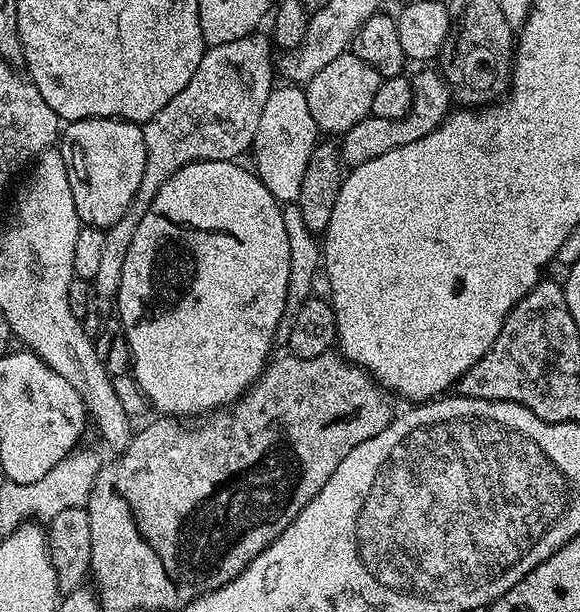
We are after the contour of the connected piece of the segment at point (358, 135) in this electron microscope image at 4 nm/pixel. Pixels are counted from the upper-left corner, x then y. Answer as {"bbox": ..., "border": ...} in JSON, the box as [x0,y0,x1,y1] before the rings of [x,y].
{"bbox":[340,67,451,166],"border":[[[430,67],[423,73],[413,74],[414,82],[414,103],[410,113],[400,119],[380,119],[373,115],[364,118],[356,127],[352,127],[341,138],[340,157],[347,166],[366,165],[377,163],[380,155],[388,155],[388,151],[396,151],[408,143],[416,143],[416,139],[427,137],[438,124],[451,112],[450,105],[451,86],[448,84],[441,72],[430,70]]]}

